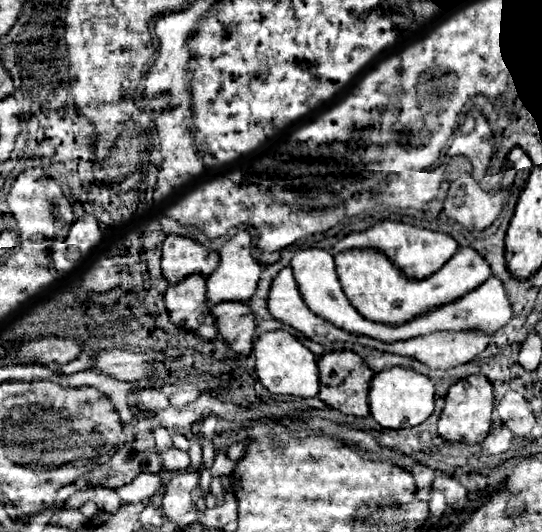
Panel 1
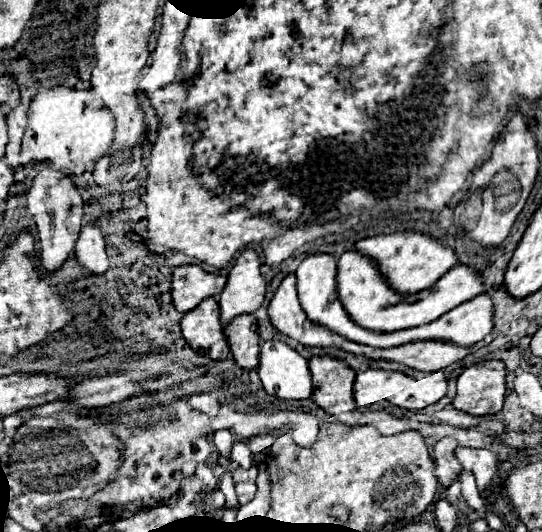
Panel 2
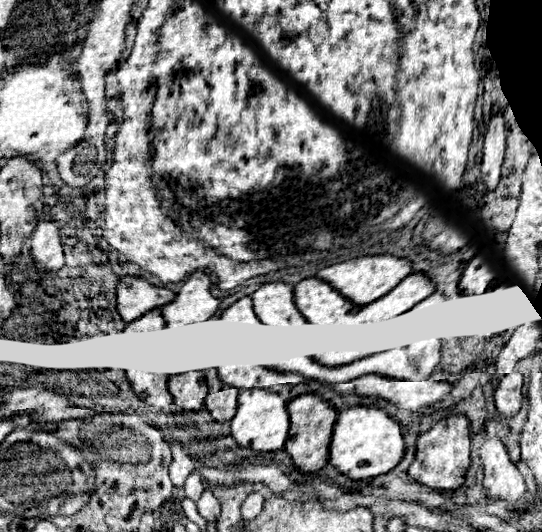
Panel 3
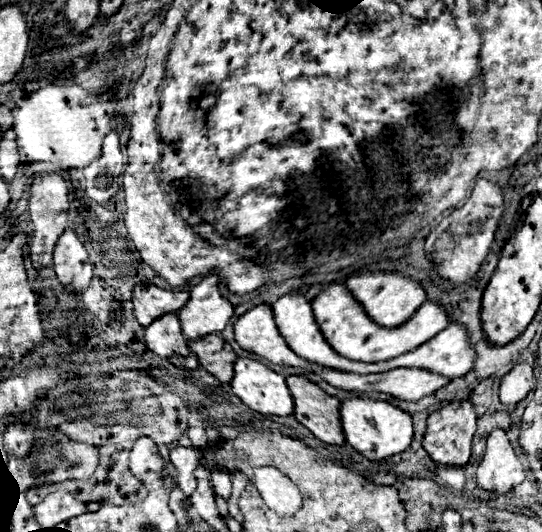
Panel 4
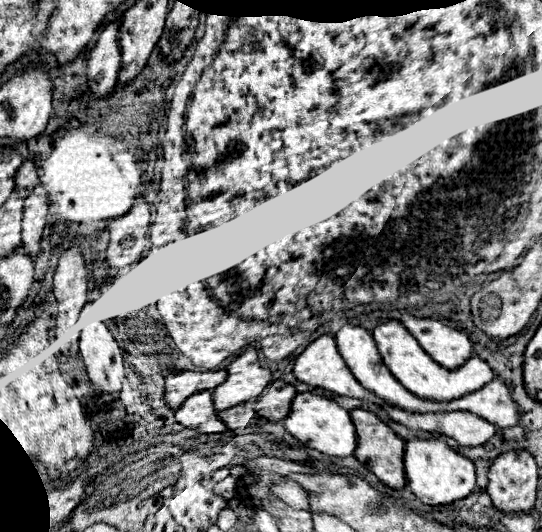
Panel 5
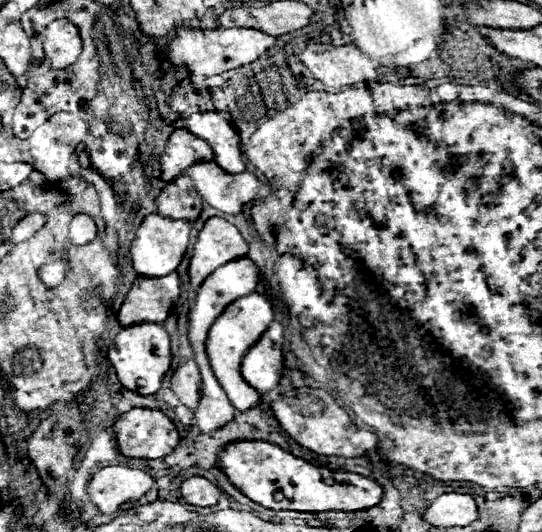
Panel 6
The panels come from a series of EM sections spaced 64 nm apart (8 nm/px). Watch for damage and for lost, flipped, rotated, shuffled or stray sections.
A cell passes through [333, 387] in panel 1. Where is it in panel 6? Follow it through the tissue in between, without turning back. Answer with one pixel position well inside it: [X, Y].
[149, 300]

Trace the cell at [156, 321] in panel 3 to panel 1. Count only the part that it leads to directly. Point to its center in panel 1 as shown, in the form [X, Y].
[187, 306]

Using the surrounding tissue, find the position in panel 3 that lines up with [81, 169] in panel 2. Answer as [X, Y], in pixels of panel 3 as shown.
[48, 155]

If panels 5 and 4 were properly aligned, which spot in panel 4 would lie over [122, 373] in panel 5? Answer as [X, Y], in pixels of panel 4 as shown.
[89, 287]

